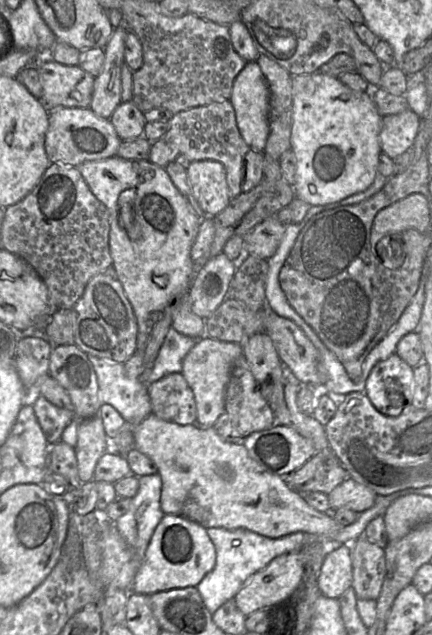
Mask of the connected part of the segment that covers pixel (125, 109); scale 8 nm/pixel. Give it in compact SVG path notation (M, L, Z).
M133 100L121 102L109 120L122 141L143 136L147 123L144 113L137 108Z

